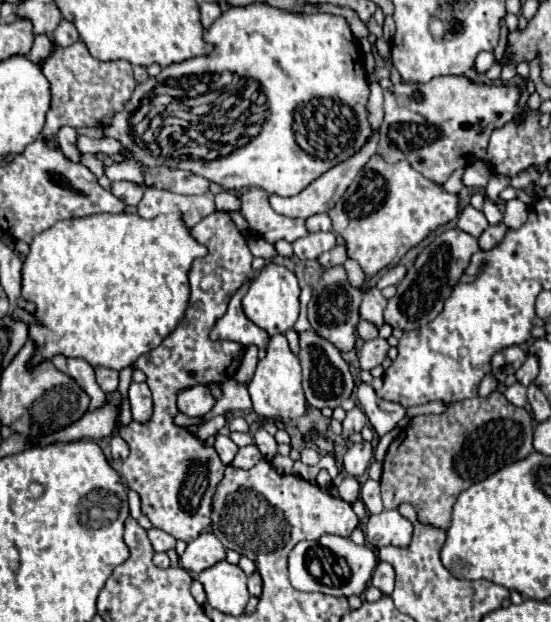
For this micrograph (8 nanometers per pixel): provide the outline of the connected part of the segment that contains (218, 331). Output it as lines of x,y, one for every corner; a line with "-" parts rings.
247,281
245,285
241,285
235,291
235,295
229,301
227,313
211,329
211,339
215,339
215,341
217,339
237,341
237,343
243,343
245,347
247,345
257,345
259,349
267,347
267,343
269,343
267,333
261,327
257,327
253,321
249,321
245,317
245,313
243,313
243,307
241,307
241,299
247,293
247,289
249,289
251,283
253,281

